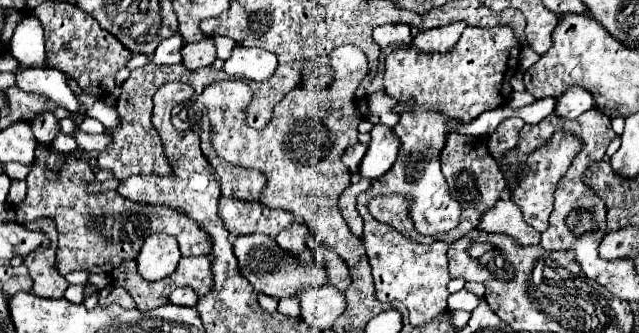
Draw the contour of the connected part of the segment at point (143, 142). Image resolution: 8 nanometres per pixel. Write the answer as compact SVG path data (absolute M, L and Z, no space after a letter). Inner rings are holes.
M149 62L143 68L133 70L129 74L129 78L123 82L121 96L117 98L117 106L115 106L115 110L121 118L121 124L115 130L105 130L111 136L111 146L107 150L99 152L99 156L97 156L99 168L111 170L115 180L125 180L133 174L151 174L151 172L159 174L159 176L171 176L171 168L167 166L167 160L163 156L163 146L161 146L159 134L155 132L151 121L153 94L167 82L181 81L193 87L195 92L191 101L195 102L203 90L211 84L209 80L221 80L221 78L227 78L227 74L223 70L215 70L213 66L199 68L199 70L191 72L183 64L157 66L157 64Z

